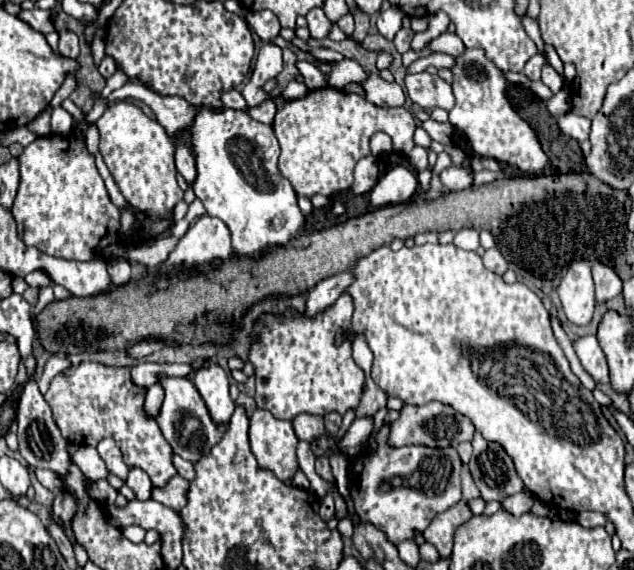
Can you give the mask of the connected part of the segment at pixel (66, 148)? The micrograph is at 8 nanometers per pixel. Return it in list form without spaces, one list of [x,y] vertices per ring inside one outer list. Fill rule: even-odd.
[[[76,132],[36,138],[18,156],[18,170],[20,186],[12,206],[12,216],[16,220],[18,236],[26,242],[26,246],[36,246],[50,256],[66,260],[94,260],[102,256],[106,246],[120,244],[124,248],[140,248],[170,234],[174,220],[172,210],[162,216],[154,216],[150,212],[138,212],[126,204],[136,220],[132,224],[130,238],[120,238],[120,208],[112,204],[104,180],[98,174],[96,160]],[[144,220],[168,220],[170,226],[164,232],[148,236],[144,232]]]

